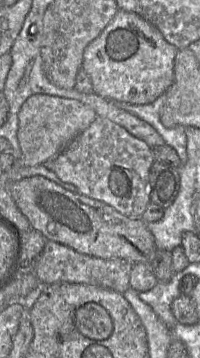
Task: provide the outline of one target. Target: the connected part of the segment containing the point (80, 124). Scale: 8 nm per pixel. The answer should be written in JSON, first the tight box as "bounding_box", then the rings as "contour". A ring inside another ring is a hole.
{"bounding_box":[17,94,98,169],"contour":[[[46,94],[30,96],[18,112],[17,138],[22,153],[18,160],[18,169],[53,161],[97,117],[98,115],[92,108],[77,100]]]}

